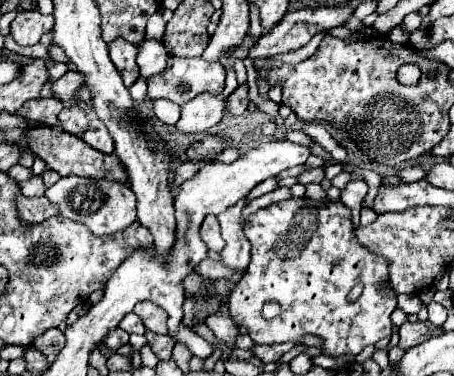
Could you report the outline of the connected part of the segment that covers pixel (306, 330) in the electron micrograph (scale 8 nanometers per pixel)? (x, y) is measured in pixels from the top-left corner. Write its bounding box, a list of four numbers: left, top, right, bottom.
[230,198,396,356]

